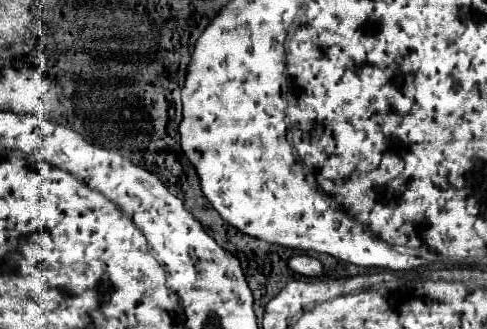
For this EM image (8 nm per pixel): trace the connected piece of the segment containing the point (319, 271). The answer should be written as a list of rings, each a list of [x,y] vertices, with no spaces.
[[[311,256],[289,258],[289,268],[303,274],[303,276],[311,276],[311,278],[323,278],[325,276],[323,264],[317,258],[311,258]]]

